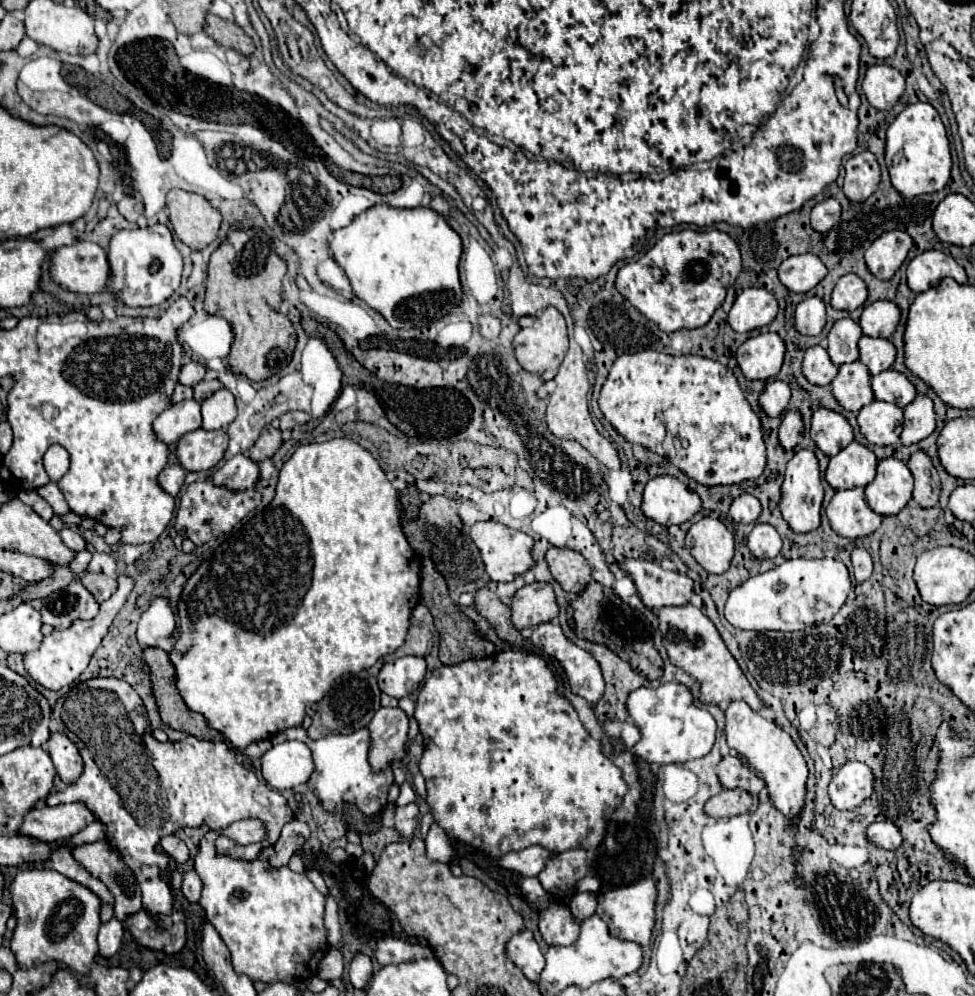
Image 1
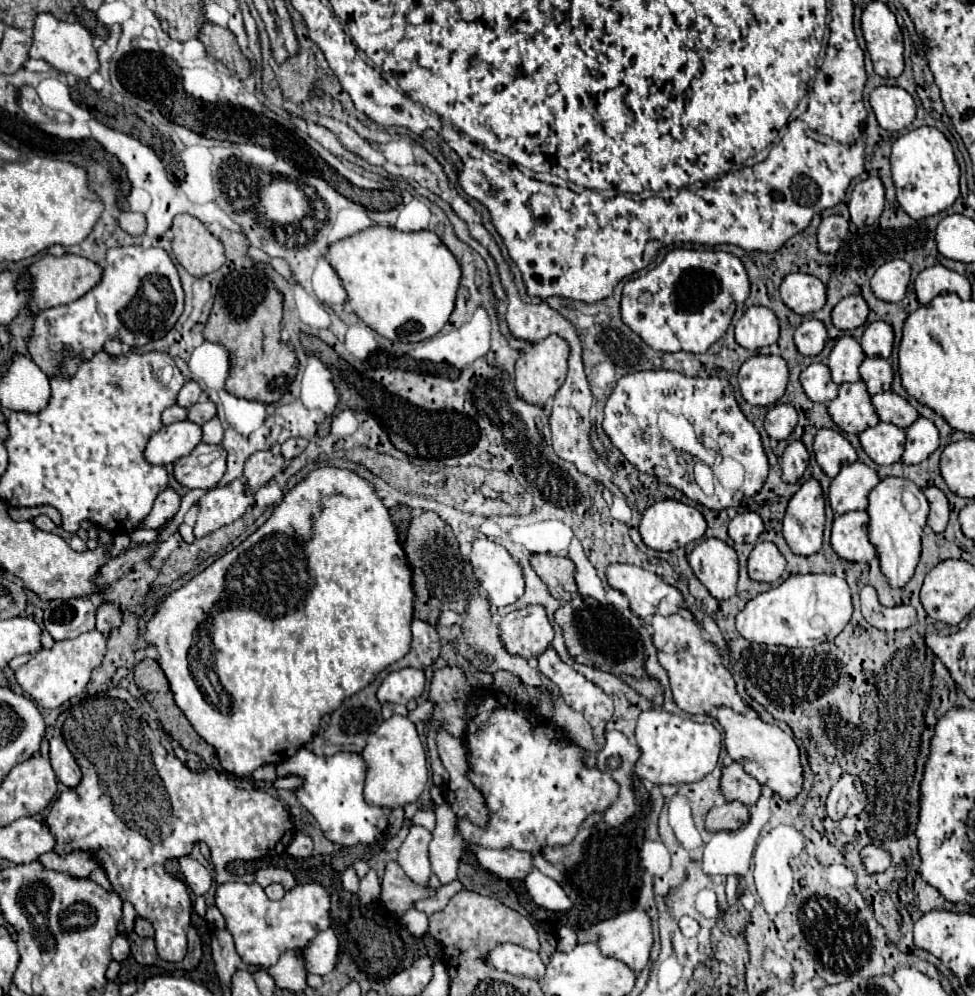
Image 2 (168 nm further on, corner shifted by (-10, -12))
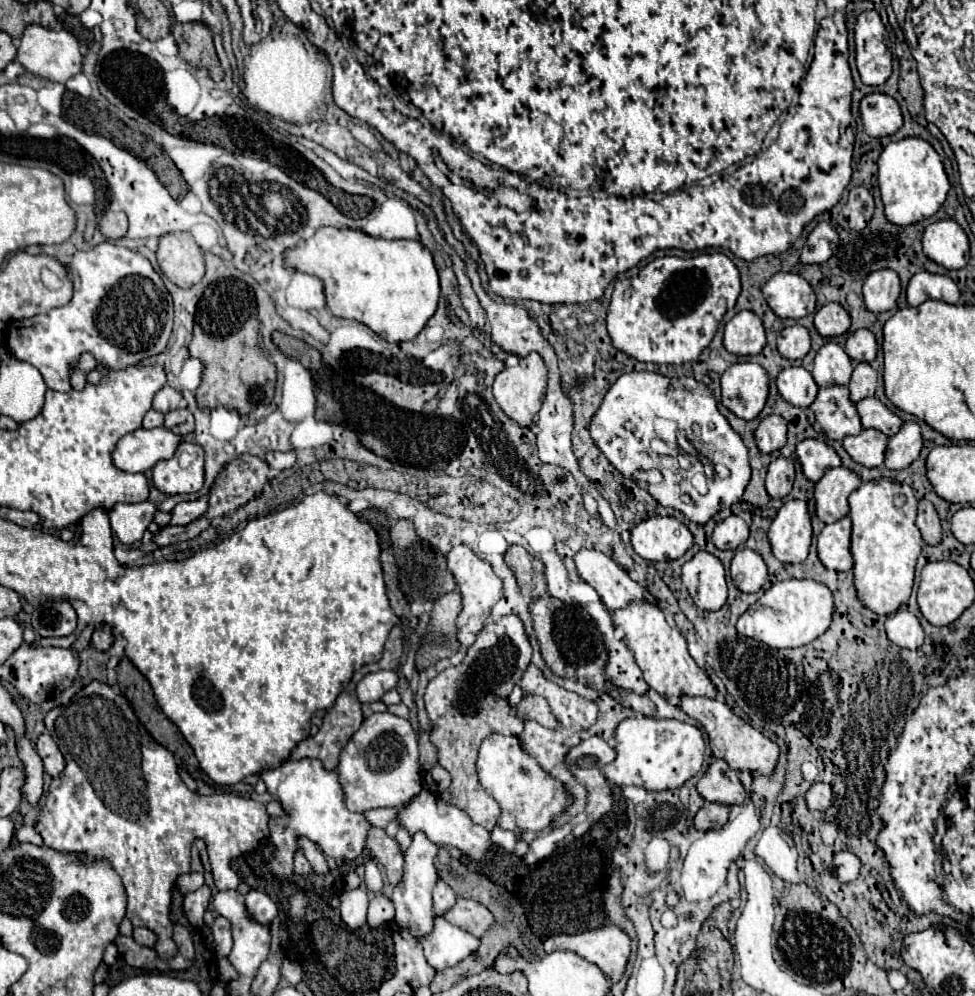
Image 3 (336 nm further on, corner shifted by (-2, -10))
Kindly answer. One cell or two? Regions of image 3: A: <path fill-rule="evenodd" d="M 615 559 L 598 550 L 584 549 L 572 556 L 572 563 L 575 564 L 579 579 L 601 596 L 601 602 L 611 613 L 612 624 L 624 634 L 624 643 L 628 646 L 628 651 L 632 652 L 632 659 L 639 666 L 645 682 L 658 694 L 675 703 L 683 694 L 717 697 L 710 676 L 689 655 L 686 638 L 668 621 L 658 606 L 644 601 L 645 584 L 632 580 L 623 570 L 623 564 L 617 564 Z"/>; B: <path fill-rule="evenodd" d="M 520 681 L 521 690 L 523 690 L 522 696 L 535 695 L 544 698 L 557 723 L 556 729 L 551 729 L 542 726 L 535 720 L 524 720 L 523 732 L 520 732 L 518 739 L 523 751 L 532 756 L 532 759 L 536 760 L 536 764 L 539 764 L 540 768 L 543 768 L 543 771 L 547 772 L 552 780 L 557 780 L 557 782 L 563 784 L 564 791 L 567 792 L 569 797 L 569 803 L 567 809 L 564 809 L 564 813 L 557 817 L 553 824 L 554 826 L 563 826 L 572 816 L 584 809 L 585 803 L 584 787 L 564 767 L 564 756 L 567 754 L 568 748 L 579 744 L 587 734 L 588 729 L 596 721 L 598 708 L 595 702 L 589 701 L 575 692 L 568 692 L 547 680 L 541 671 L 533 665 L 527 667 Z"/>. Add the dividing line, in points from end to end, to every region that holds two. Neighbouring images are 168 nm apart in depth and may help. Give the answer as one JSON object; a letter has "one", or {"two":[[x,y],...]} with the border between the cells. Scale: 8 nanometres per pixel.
{"A":{"two":[[643,601],[631,600],[623,607],[610,611]]},"B":"one"}

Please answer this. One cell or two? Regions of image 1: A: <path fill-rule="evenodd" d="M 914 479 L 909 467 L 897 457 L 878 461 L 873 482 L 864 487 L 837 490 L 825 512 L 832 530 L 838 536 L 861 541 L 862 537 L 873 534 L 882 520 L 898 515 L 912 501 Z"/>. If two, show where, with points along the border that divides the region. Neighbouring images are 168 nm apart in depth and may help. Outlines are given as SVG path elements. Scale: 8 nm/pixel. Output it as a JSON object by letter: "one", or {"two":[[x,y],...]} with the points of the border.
{"A":{"two":[[864,487],[866,503],[883,518]]}}

